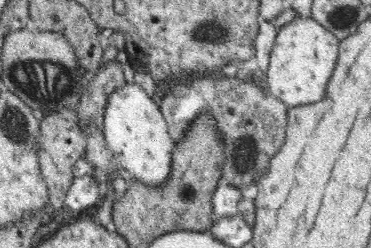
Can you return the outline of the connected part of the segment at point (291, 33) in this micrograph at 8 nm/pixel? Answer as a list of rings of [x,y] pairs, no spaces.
[[[295,17],[275,35],[266,73],[266,91],[288,107],[299,107],[325,99],[327,83],[337,63],[339,45],[337,36],[327,31],[313,17]]]

